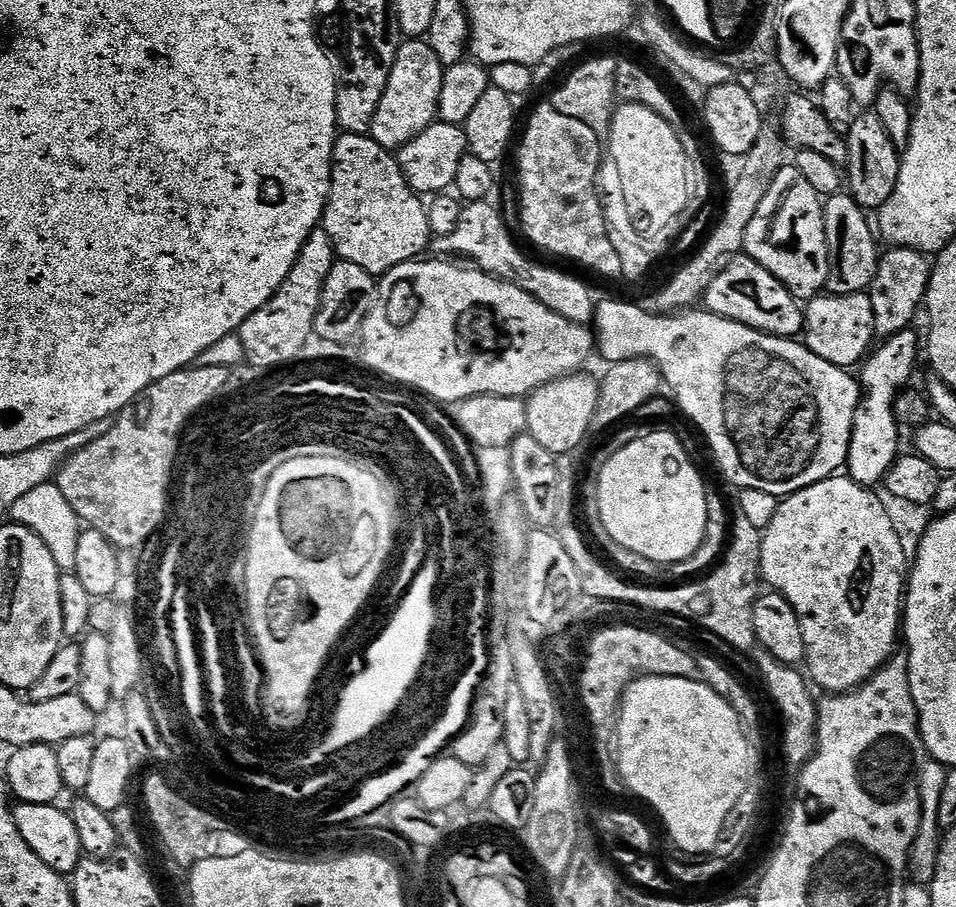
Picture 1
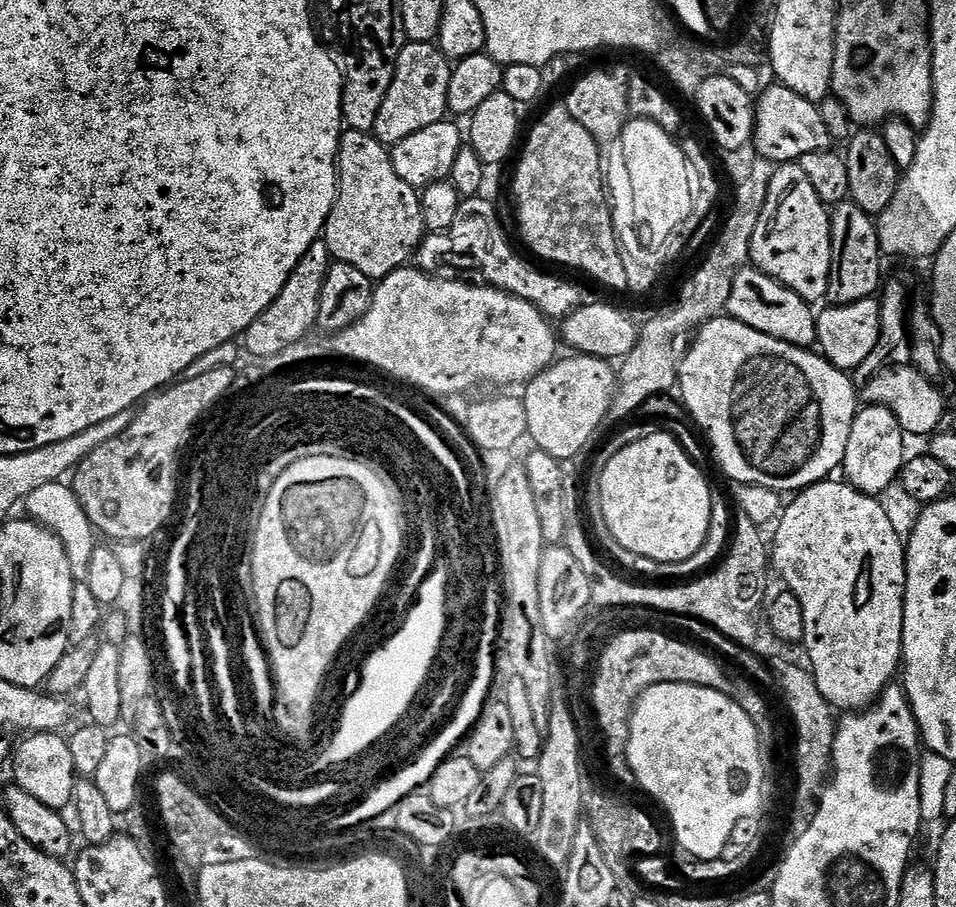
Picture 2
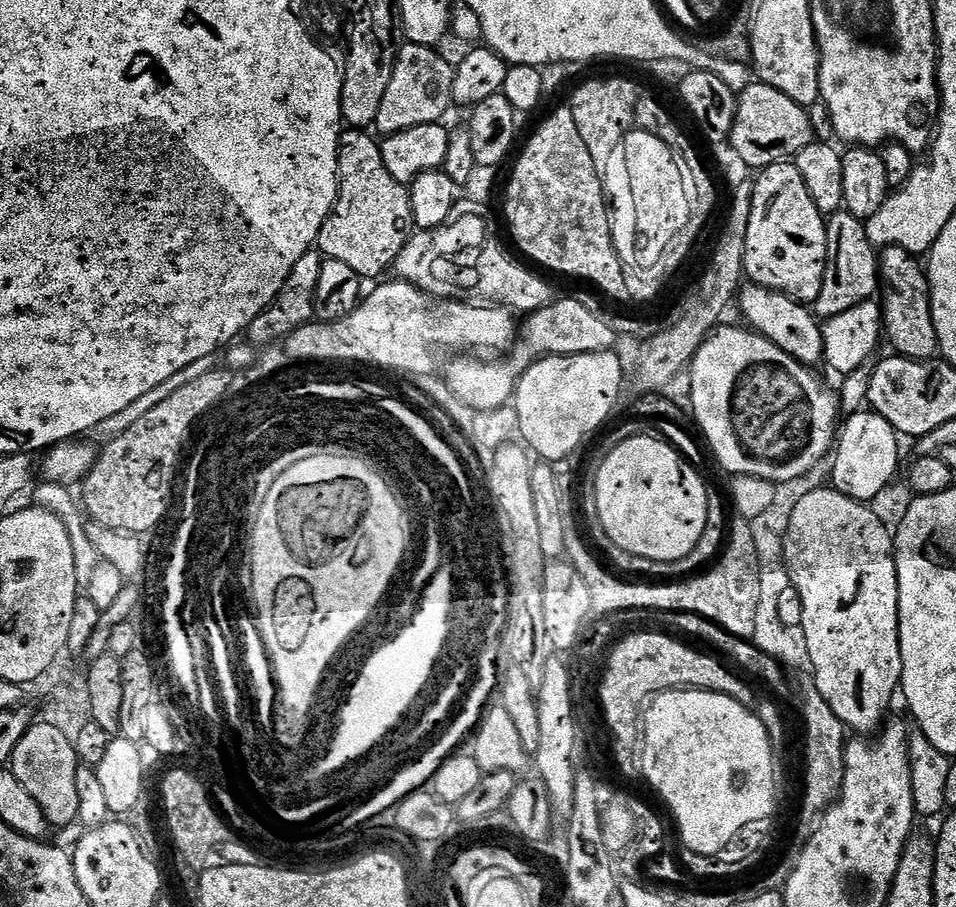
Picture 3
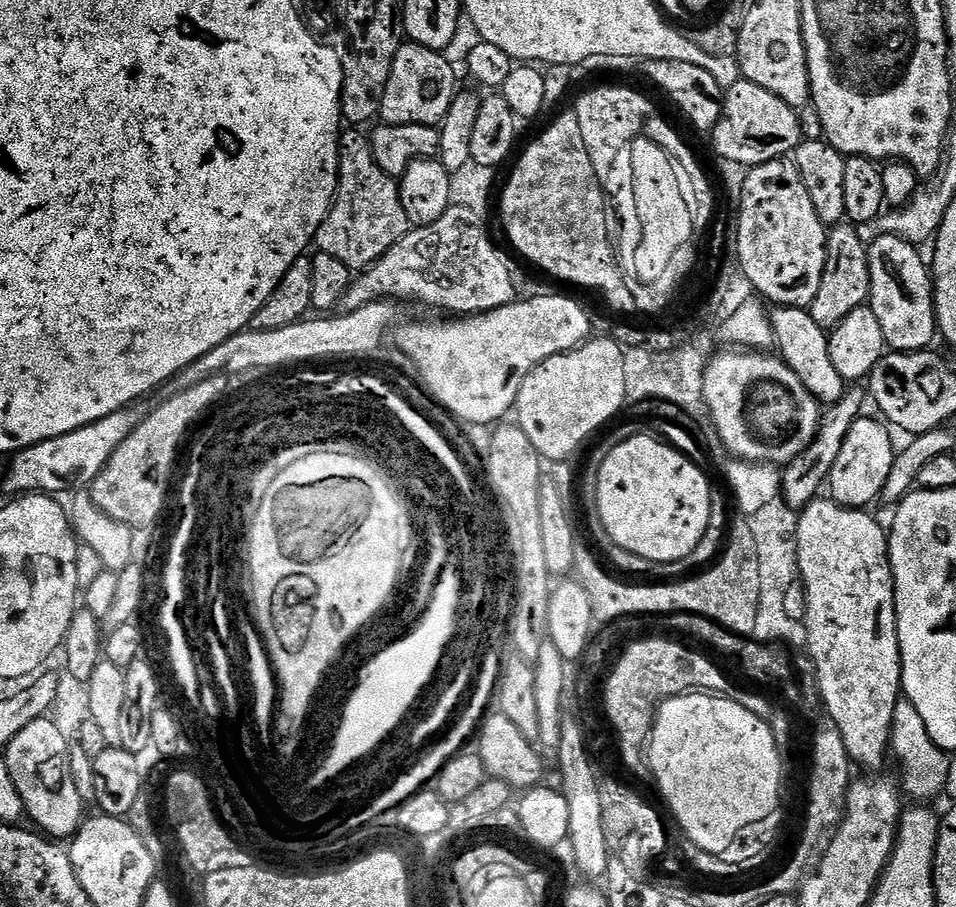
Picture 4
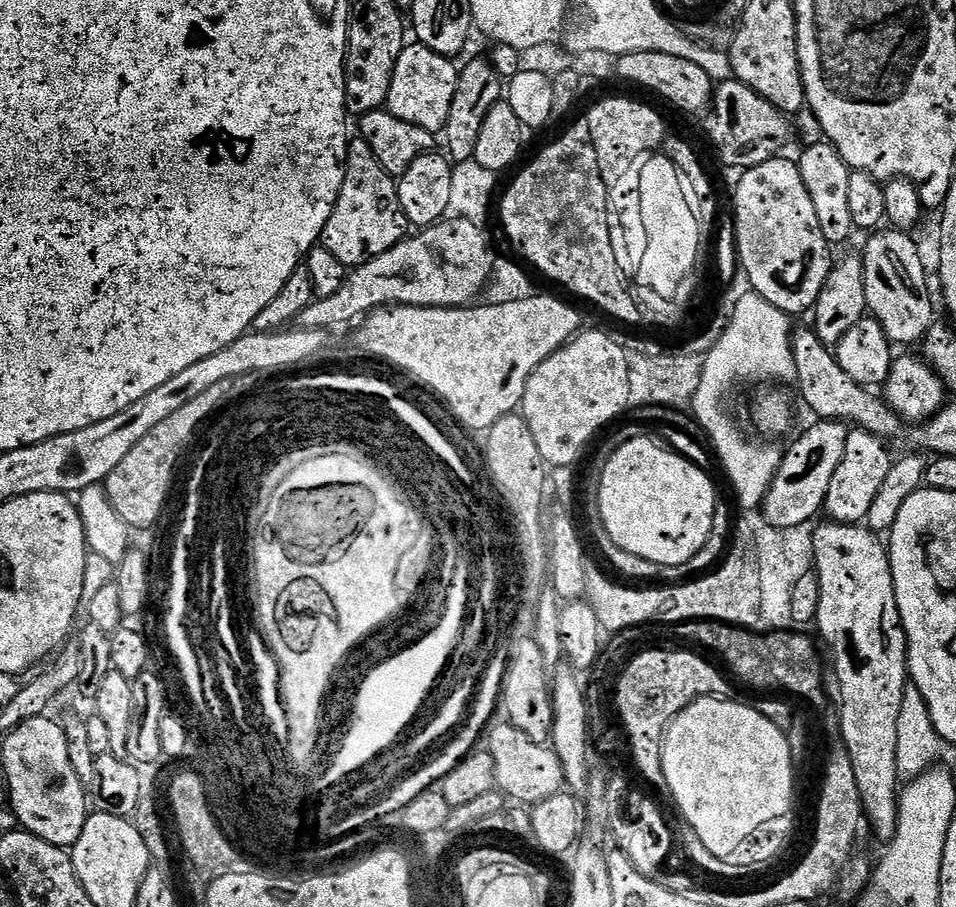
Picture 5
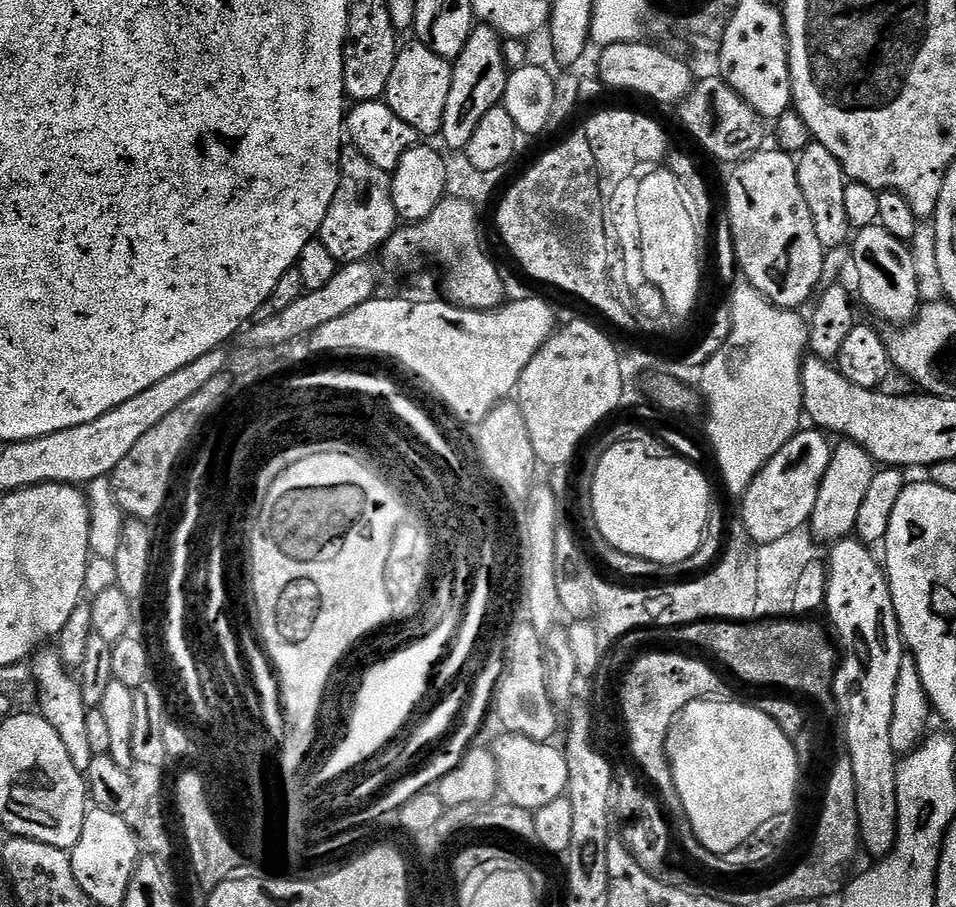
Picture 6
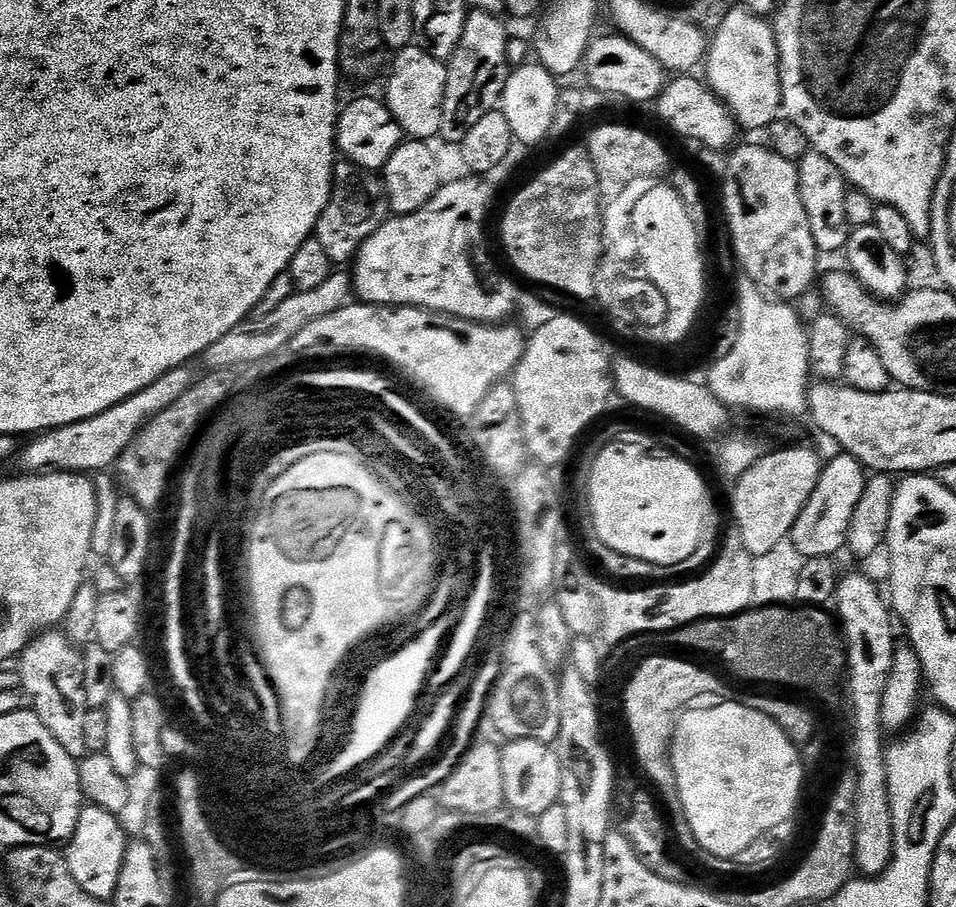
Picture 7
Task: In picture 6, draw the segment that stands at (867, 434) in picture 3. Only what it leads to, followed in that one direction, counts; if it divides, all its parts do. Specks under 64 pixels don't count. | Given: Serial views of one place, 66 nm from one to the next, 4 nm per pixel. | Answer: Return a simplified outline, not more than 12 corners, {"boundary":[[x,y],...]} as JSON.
{"boundary":[[841,439],[810,521],[817,541],[855,533],[862,498],[878,471]]}

